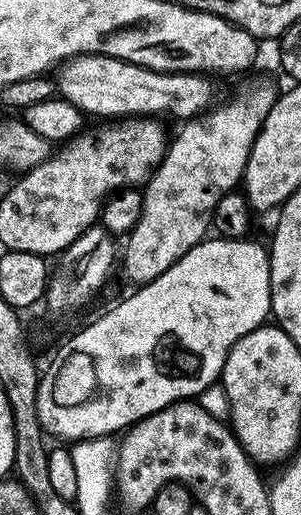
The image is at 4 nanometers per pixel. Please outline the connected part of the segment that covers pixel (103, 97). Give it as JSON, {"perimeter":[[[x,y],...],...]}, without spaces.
{"perimeter":[[[77,54],[75,57],[67,59],[67,61],[65,61],[63,65],[59,67],[59,69],[60,68],[60,75],[57,76],[56,82],[54,81],[54,86],[58,91],[59,97],[63,98],[64,101],[69,102],[70,104],[74,104],[78,109],[81,110],[81,112],[88,116],[91,116],[91,114],[112,114],[108,116],[114,116],[117,115],[114,114],[116,112],[122,112],[121,114],[154,114],[157,113],[157,108],[162,110],[170,109],[172,106],[172,101],[174,101],[176,98],[177,104],[180,105],[180,114],[182,116],[181,119],[187,120],[209,109],[210,103],[213,101],[212,86],[207,82],[206,79],[204,79],[207,77],[201,76],[196,72],[161,72],[158,70],[147,70],[145,66],[135,66],[133,62],[123,62],[121,58],[108,58],[105,56],[105,54]]]}

